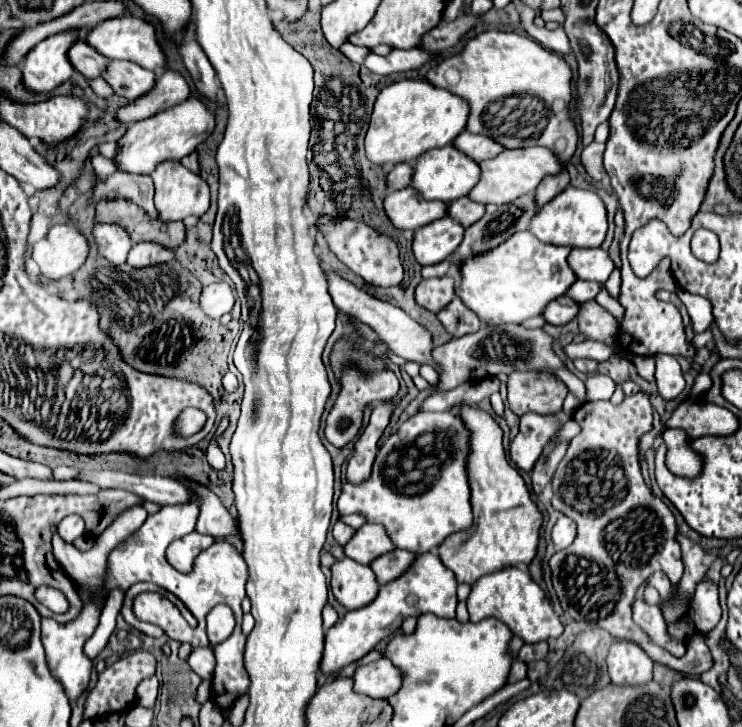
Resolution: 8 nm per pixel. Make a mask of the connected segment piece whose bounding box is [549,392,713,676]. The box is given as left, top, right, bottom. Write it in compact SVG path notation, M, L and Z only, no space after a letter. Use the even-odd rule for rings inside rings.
M639 392L639 394L635 394L635 396L631 396L631 398L625 398L625 400L623 400L623 402L621 402L621 404L611 404L611 402L609 402L609 400L605 400L605 402L585 402L585 404L583 404L583 406L581 406L581 408L579 408L579 410L577 410L577 412L575 412L575 416L573 416L573 418L575 418L575 420L577 420L577 422L579 422L579 424L581 424L581 432L579 432L579 434L577 434L577 436L575 436L575 438L573 438L573 440L571 440L571 444L569 444L569 450L567 450L567 454L565 454L565 458L563 458L563 460L561 460L561 464L559 464L559 468L557 468L557 472L555 472L555 476L553 476L553 482L551 482L551 486L553 486L553 492L555 492L555 494L553 494L553 500L551 500L551 502L553 502L553 508L555 508L555 510L559 510L559 512L561 512L561 514L565 514L565 516L569 516L569 518L571 518L571 520L575 520L575 522L577 522L577 538L575 538L575 542L573 542L573 544L571 544L571 546L569 546L569 548L565 548L565 550L561 550L561 552L559 552L559 554L553 554L553 558L551 558L551 560L549 560L549 566L551 566L551 572L553 572L553 588L555 588L555 592L557 592L557 596L559 596L559 602L561 602L561 606L563 606L563 610L565 610L565 612L567 612L567 614L569 614L569 616L571 616L571 618L573 618L573 620L577 620L577 622L581 622L581 620L583 620L583 622L587 622L587 624L589 624L589 626L597 626L597 628L603 628L603 630L607 630L607 632L609 632L609 634L611 634L611 636L613 636L613 638L617 638L617 640L631 640L631 642L635 642L635 644L639 644L639 646L641 646L641 648L643 648L643 650L645 650L645 652L647 652L647 654L649 654L649 658L651 658L651 660L653 660L653 662L657 662L657 664L663 664L663 666L667 666L667 668L671 668L671 670L675 670L675 672L683 672L683 674L685 674L685 675L693 675L693 676L700 676L700 675L701 675L701 674L703 674L703 673L704 673L704 672L706 672L706 671L708 671L708 670L709 670L709 669L710 669L710 668L711 668L711 667L712 667L712 665L713 665L713 658L712 658L712 655L711 655L711 653L710 653L710 650L709 650L709 648L708 648L708 647L707 647L707 645L706 645L706 644L705 644L705 642L704 642L704 640L703 640L703 638L702 638L702 635L701 635L701 634L699 634L699 633L695 633L695 634L694 634L694 635L693 635L693 636L692 636L692 637L691 637L691 640L690 640L690 641L689 641L689 642L688 642L688 646L687 646L687 654L685 654L685 656L681 656L681 658L675 658L675 656L671 656L671 654L669 654L669 652L667 652L667 650L665 650L665 648L661 648L661 646L657 646L657 644L653 644L653 642L651 642L651 638L649 638L649 636L647 636L647 634L645 634L645 632L639 632L639 626L637 626L637 624L635 624L635 622L633 622L633 618L631 618L631 602L633 602L633 598L635 598L635 592L637 592L637 590L639 590L639 586L641 586L641 584L645 584L645 582L647 582L647 578L649 578L649 576L651 576L651 574L653 574L653 572L657 572L657 570L663 570L663 572L665 572L665 570L669 570L669 568L671 568L671 566L673 566L673 564L677 564L677 562L681 562L681 552L679 552L679 544L675 544L675 532L677 532L677 528L675 528L675 518L673 518L673 514L671 514L671 510L669 510L669 508L667 508L667 506L665 506L665 504L663 504L663 502L661 502L661 500L659 500L659 498L657 498L657 496L655 496L655 494L653 494L653 492L651 492L651 490L649 490L649 488L647 488L647 486L645 486L645 482L643 482L643 476L641 476L641 468L639 468L639 442L641 442L641 436L643 436L643 434L647 434L647 432L649 432L649 430L651 430L651 428L653 428L653 408L651 408L651 400L649 400L649 394L645 394L645 392ZM631 512L635 512L635 516L637 516L637 520L635 520L635 522L625 522L625 518L627 518L627 516L629 516L629 514L631 514Z

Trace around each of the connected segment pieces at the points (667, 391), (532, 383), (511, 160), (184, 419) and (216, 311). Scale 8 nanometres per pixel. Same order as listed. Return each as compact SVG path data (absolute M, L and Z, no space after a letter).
M665 354L655 356L655 362L657 362L655 382L657 382L659 394L665 400L679 396L685 390L685 378L683 378L679 362L673 356L665 356Z
M513 372L507 382L507 402L517 416L537 412L543 416L559 414L567 396L567 386L559 384L555 376L527 376L527 372Z
M531 146L531 148L517 148L517 150L507 150L503 156L497 156L495 160L483 160L479 162L483 168L483 178L479 184L469 192L471 200L481 202L481 204L509 204L517 200L523 194L535 192L535 188L541 184L545 176L555 176L563 170L563 164L559 158L545 146Z
M185 408L177 416L175 426L173 426L173 432L181 434L181 436L193 436L193 434L197 434L203 428L205 420L207 418L205 418L205 414L201 410L197 410L197 408Z
M215 282L211 286L205 286L201 304L203 304L203 310L207 312L207 316L221 318L223 314L231 312L231 308L235 304L231 286L227 282Z

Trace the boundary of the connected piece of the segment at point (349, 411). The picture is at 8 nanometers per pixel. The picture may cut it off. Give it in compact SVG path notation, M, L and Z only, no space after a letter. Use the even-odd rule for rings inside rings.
M345 366L343 368L343 374L339 378L339 384L341 384L341 390L339 390L339 396L335 400L335 406L331 408L331 412L327 414L327 422L325 422L325 438L337 446L337 448L343 448L347 444L351 444L361 428L363 428L363 410L367 404L375 402L375 400L391 400L393 396L397 396L399 392L399 386L397 386L397 376L393 370L389 368L383 368L381 372L361 372L355 366ZM339 416L347 416L347 420L351 420L351 428L347 428L347 432L339 432L339 428L335 428L335 424L339 424Z

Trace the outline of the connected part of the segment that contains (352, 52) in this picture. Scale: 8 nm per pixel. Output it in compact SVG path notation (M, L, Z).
M345 42L341 48L339 48L349 60L353 60L353 62L363 62L365 60L365 56L369 54L369 50L367 48L359 48L359 46L353 46L351 42Z

